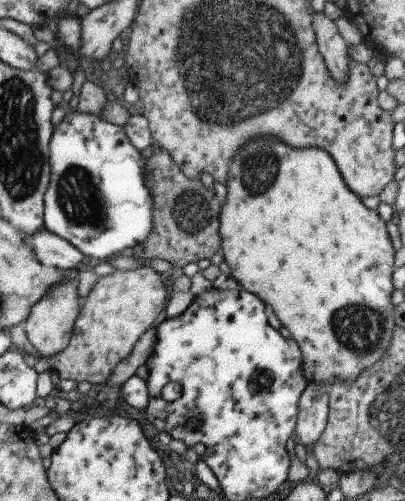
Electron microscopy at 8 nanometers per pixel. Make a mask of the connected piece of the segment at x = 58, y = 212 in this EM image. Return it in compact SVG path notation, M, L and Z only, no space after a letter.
M60 109L54 115L49 139L49 182L43 193L43 227L68 241L83 256L102 260L144 241L151 230L153 215L149 193L152 187L143 161L120 126L110 124L97 115L76 111L69 115L67 110Z

